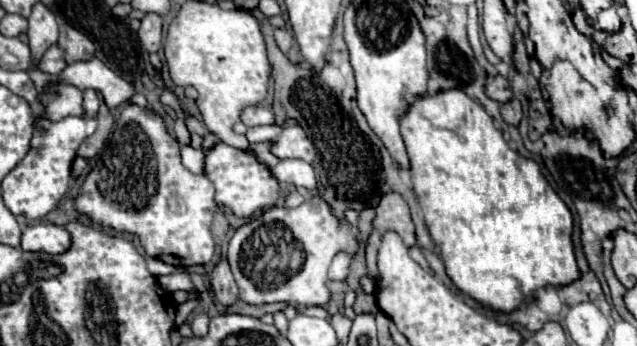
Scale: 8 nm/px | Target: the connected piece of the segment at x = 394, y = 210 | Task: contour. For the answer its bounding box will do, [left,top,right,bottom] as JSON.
[366,192,416,280]

